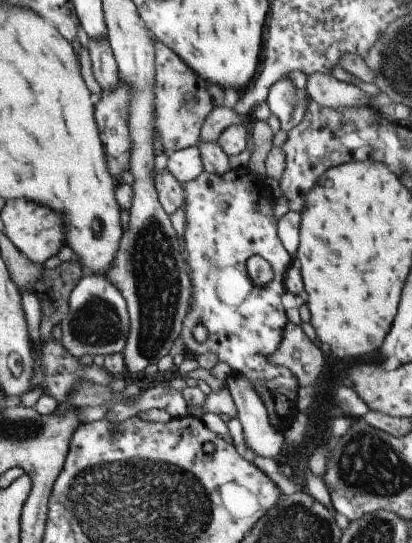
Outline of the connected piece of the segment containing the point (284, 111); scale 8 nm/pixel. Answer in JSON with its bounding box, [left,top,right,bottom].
[265,78,308,131]

